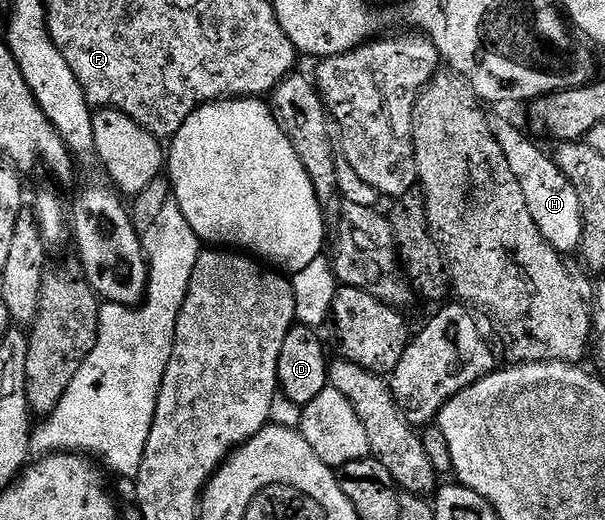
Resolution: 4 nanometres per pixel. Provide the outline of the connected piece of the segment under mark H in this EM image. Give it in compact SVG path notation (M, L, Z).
M493 115L489 118L489 128L499 147L503 149L503 155L507 159L508 168L522 186L523 197L526 198L527 209L535 220L535 225L543 233L543 237L553 248L563 255L576 252L582 241L585 231L585 222L582 220L582 202L575 187L567 181L567 177L559 169L556 160L535 145L519 128L501 115Z

